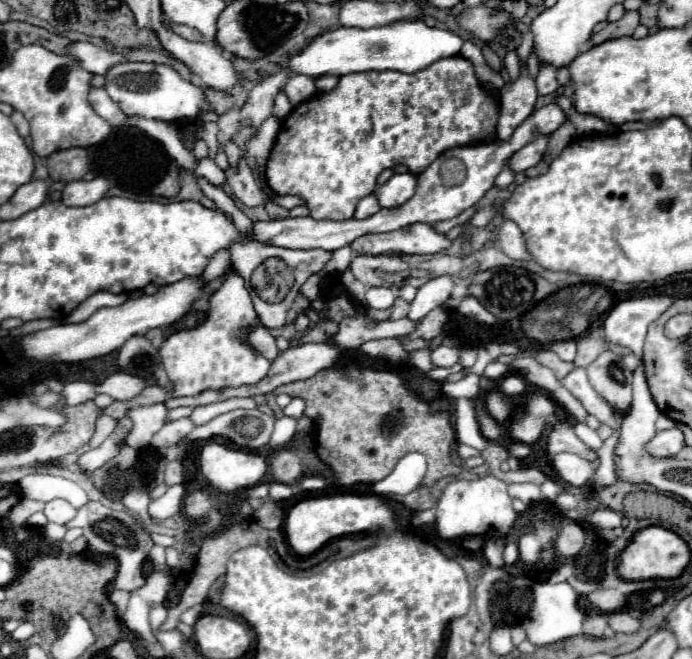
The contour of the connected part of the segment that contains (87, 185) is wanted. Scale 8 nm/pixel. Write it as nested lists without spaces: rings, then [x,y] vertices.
[[[94,177],[92,181],[70,181],[62,193],[62,203],[74,205],[74,207],[84,207],[100,201],[108,189],[110,189],[110,179],[108,177]]]

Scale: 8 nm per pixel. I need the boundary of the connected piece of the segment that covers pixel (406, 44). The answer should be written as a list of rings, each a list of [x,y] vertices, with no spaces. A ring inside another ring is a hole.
[[[398,21],[384,27],[340,27],[336,31],[318,35],[312,39],[304,51],[288,55],[284,67],[290,67],[294,73],[306,73],[314,79],[322,75],[346,75],[358,71],[384,71],[394,69],[402,73],[416,73],[426,69],[438,59],[454,57],[460,53],[462,39],[446,29],[428,27],[424,21]]]

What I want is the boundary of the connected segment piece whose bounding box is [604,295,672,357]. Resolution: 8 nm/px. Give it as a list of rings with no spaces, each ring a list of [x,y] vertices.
[[[668,295],[620,301],[604,321],[606,341],[628,347],[634,355],[642,357],[642,345],[646,339],[648,325],[656,321],[670,305],[672,297]]]

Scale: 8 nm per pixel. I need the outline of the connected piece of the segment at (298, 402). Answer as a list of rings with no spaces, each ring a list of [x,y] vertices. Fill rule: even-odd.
[[[292,399],[290,405],[284,409],[284,415],[294,417],[294,419],[302,417],[302,413],[304,413],[304,401],[302,399]]]

